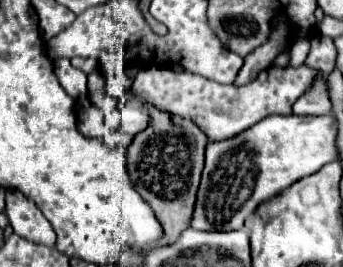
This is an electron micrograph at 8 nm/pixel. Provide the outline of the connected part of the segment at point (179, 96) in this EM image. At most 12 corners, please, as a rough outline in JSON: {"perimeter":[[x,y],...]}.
{"perimeter":[[268,67],[234,87],[142,69],[136,99],[210,141],[290,115],[318,71]]}

